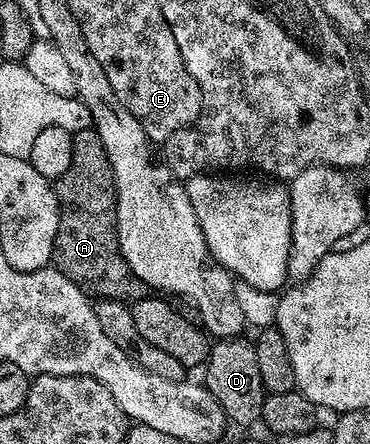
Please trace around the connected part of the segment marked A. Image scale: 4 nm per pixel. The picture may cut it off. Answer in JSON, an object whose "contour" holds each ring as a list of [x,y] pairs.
{"contour":[[[92,128],[74,134],[72,164],[68,164],[68,172],[56,180],[56,193],[58,231],[54,241],[53,265],[91,299],[133,303],[136,279],[127,271],[126,261],[118,246],[114,167],[104,152],[100,136]]]}

